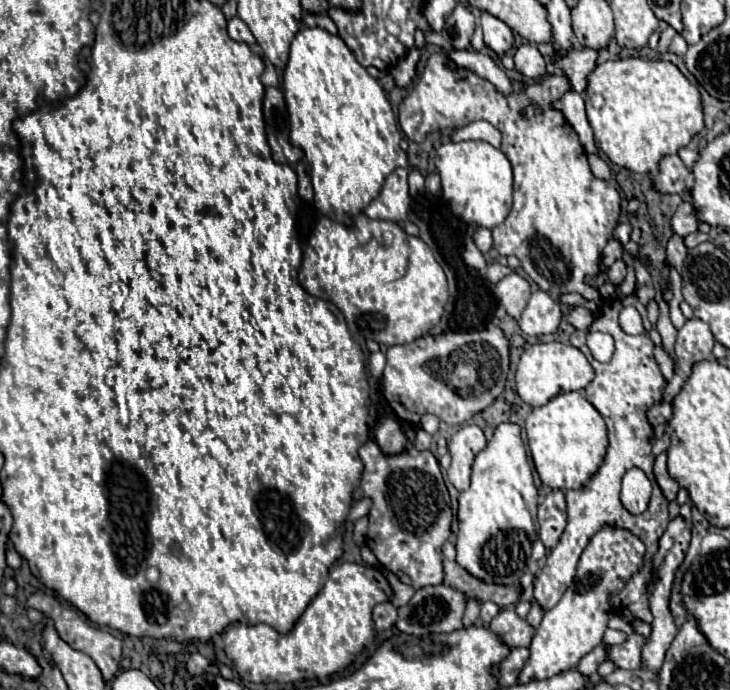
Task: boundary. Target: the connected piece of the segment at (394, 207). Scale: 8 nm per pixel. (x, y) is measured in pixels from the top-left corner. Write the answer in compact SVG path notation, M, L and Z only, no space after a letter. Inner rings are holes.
M402 169L402 179L396 171L386 177L382 193L366 207L366 215L370 219L384 221L404 221L410 211L410 193L408 193L408 173L410 169Z

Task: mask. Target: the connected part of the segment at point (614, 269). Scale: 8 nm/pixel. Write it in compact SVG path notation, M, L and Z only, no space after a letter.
M622 259L616 260L609 268L609 279L615 286L621 285L627 273L627 266Z

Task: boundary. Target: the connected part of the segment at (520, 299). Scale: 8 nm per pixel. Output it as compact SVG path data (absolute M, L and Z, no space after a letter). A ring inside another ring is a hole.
M512 271L500 283L496 283L494 293L500 299L500 303L504 305L504 309L508 311L508 315L512 315L514 319L520 319L530 299L530 283L522 275Z

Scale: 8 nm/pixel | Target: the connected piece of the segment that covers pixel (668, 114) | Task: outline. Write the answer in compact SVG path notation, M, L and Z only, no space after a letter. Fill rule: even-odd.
M628 57L598 65L588 77L584 101L586 115L594 129L594 137L600 149L612 163L626 167L634 173L656 173L662 157L676 155L678 149L686 147L692 141L692 137L704 129L700 91L680 73L680 69L674 63L662 59Z

